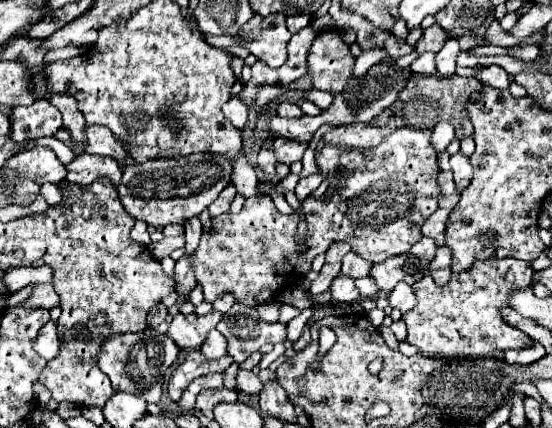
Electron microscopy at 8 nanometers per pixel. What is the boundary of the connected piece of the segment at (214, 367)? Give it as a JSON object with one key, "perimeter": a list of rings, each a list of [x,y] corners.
{"perimeter":[[[190,351],[186,355],[186,359],[176,365],[176,369],[174,369],[174,373],[172,373],[170,381],[168,381],[170,399],[178,401],[182,397],[184,389],[196,377],[202,377],[202,375],[208,375],[208,373],[224,373],[230,363],[232,363],[230,355],[226,355],[222,359],[216,359],[216,361],[208,361],[206,357],[202,357],[200,351]]]}

